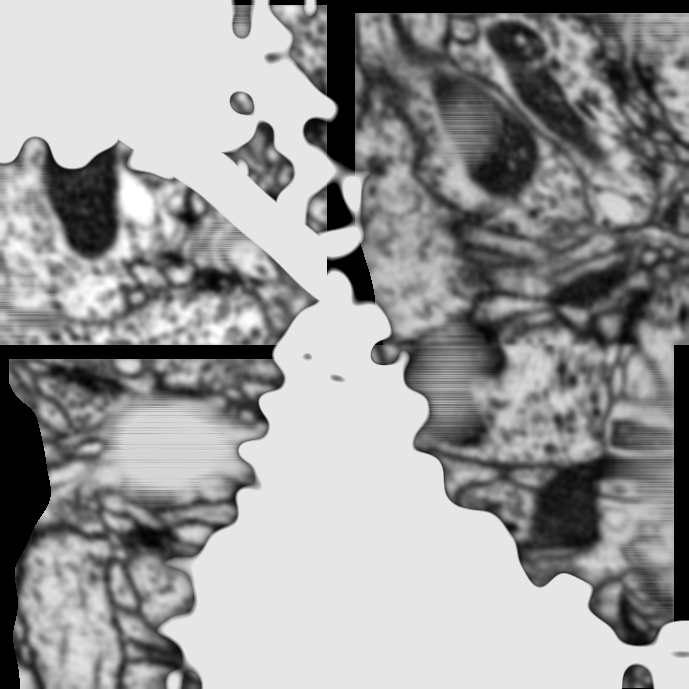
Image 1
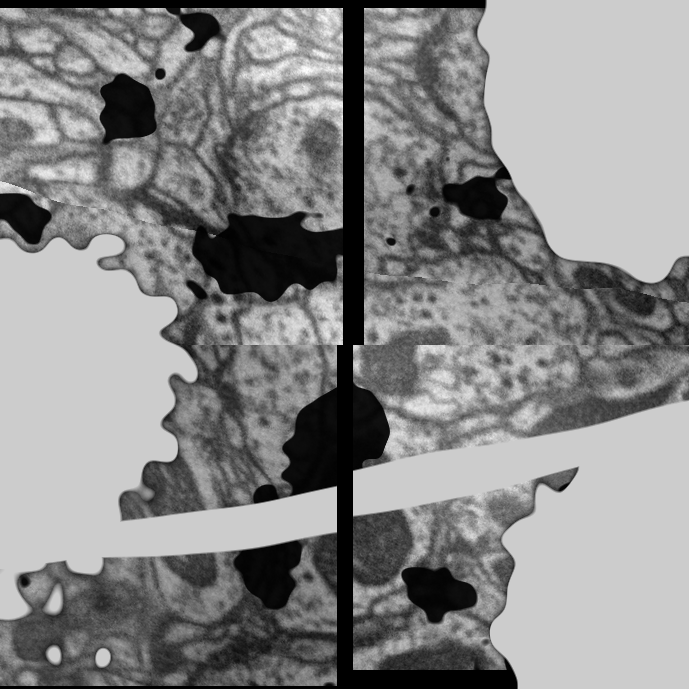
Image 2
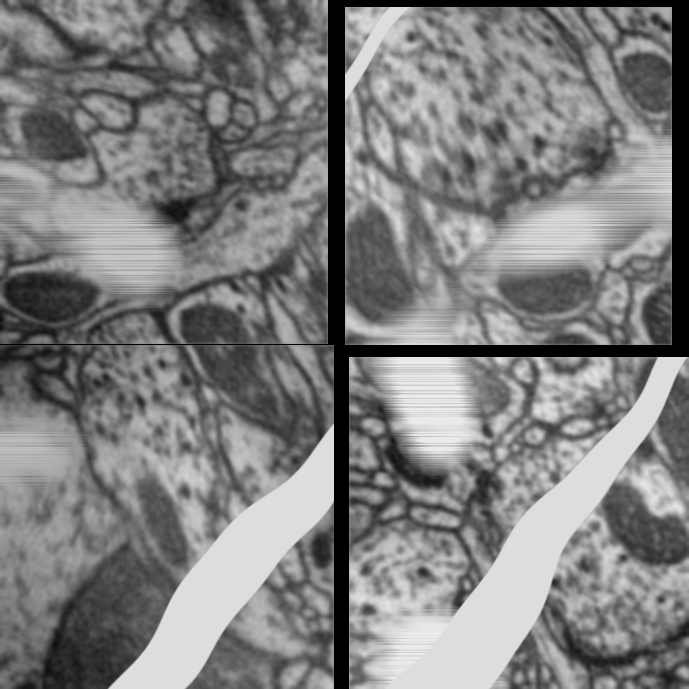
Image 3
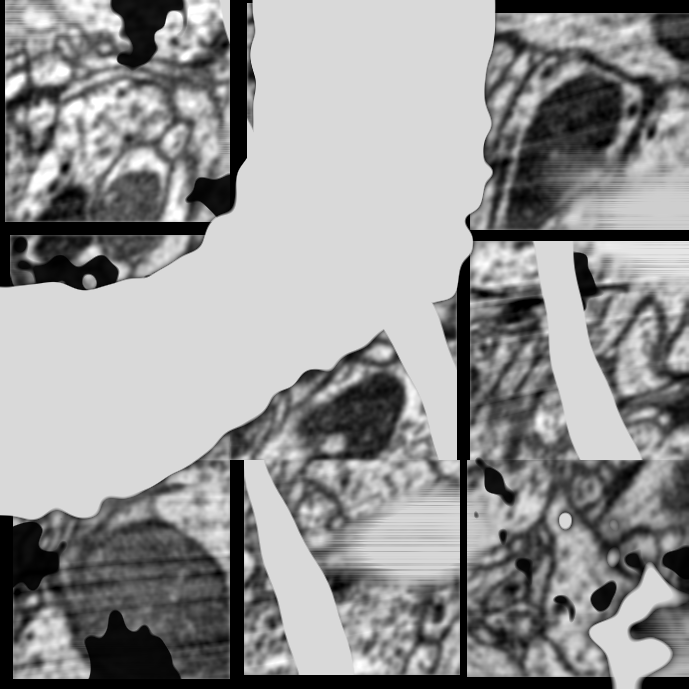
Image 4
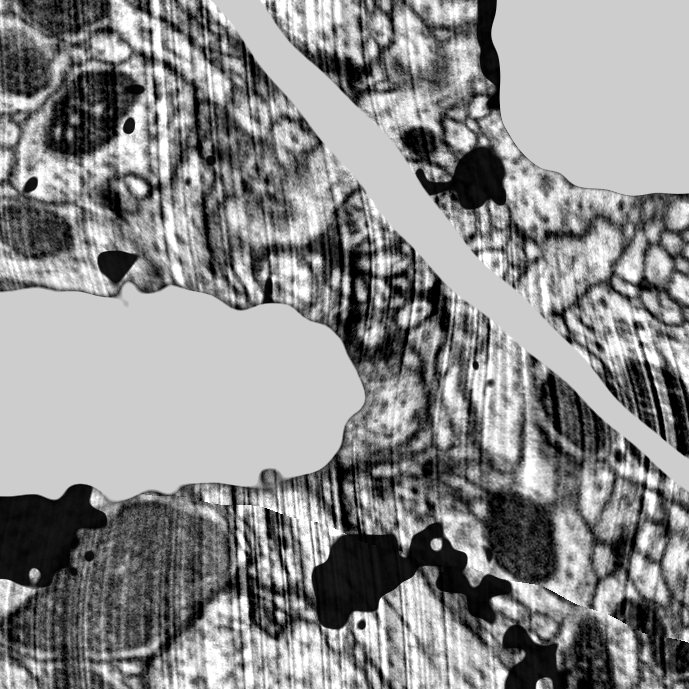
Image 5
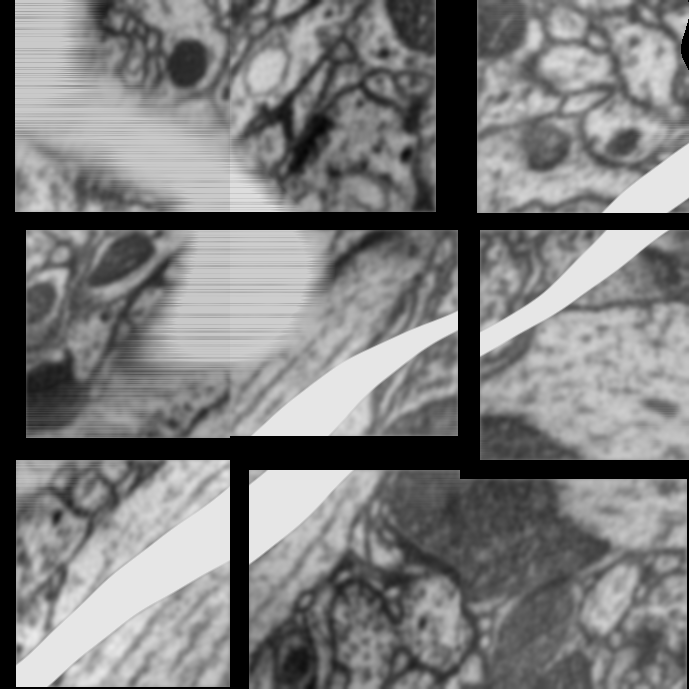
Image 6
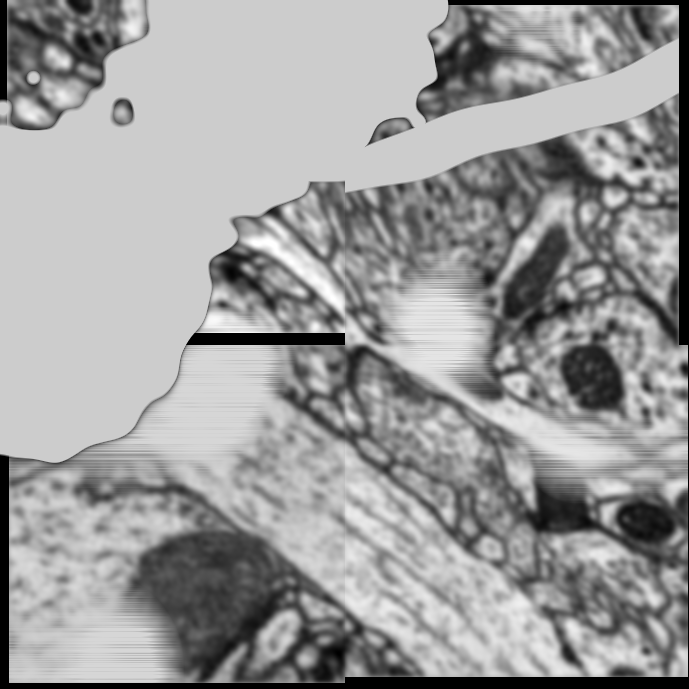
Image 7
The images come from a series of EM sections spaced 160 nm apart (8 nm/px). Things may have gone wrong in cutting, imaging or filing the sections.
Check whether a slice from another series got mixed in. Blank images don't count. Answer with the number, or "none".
none

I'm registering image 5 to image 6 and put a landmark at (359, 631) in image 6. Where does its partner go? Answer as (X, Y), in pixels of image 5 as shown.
(299, 668)

